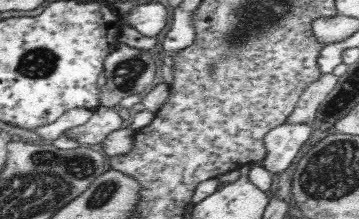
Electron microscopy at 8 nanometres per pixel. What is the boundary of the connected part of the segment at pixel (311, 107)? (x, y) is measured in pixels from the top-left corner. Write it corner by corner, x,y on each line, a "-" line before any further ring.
332,73
320,75
316,81
312,81
304,93
300,95
293,112
287,117
287,123
308,123
314,119
319,105
325,101
325,97
334,89
338,77

